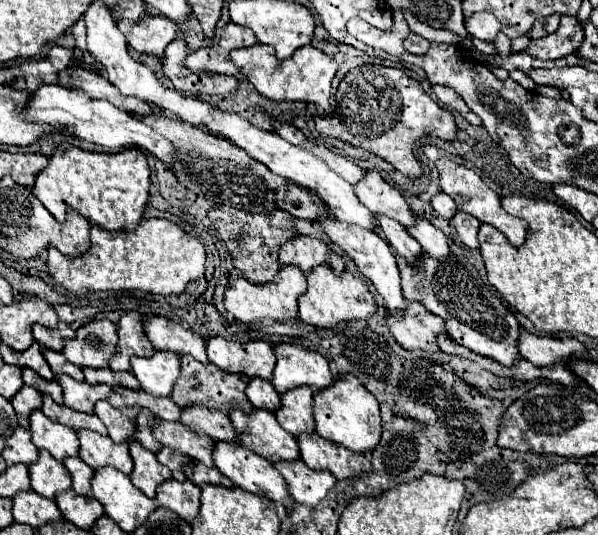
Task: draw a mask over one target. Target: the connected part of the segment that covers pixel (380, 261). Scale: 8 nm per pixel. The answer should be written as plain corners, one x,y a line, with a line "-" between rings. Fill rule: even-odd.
328,216
328,222
322,222
320,224
324,228
324,232
330,236
330,240
334,244
338,244
338,248
342,252
346,252
358,266
358,270
362,272
362,276
366,280
370,280
374,284
374,288
378,290
378,294
384,298
386,302
386,308
390,312
396,312
396,310
402,310
404,308
404,296
402,296
402,288
400,288
400,272
398,272
398,266
396,266
396,260
392,256
392,250
390,246
378,236
374,234
372,230
364,230
360,226
352,226
352,224
344,224
340,222
338,218
332,218

